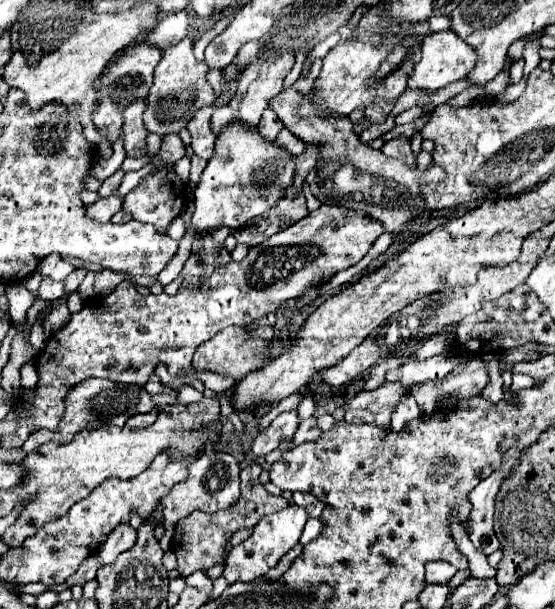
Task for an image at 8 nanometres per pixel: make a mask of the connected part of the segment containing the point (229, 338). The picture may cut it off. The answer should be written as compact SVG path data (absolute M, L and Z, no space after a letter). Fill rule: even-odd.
M226 328L196 350L192 366L196 372L216 372L232 376L238 382L248 372L268 364L268 360L262 356L266 350L266 340L240 344L240 328Z

